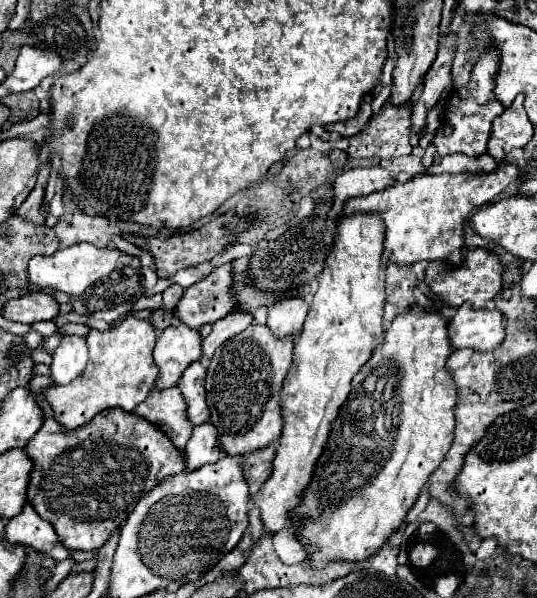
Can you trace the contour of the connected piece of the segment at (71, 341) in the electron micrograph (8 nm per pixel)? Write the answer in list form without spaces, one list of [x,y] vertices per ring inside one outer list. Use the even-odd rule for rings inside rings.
[[[64,335],[52,357],[54,359],[52,359],[50,371],[52,371],[54,383],[58,385],[70,383],[84,371],[88,363],[88,347],[84,337]]]

